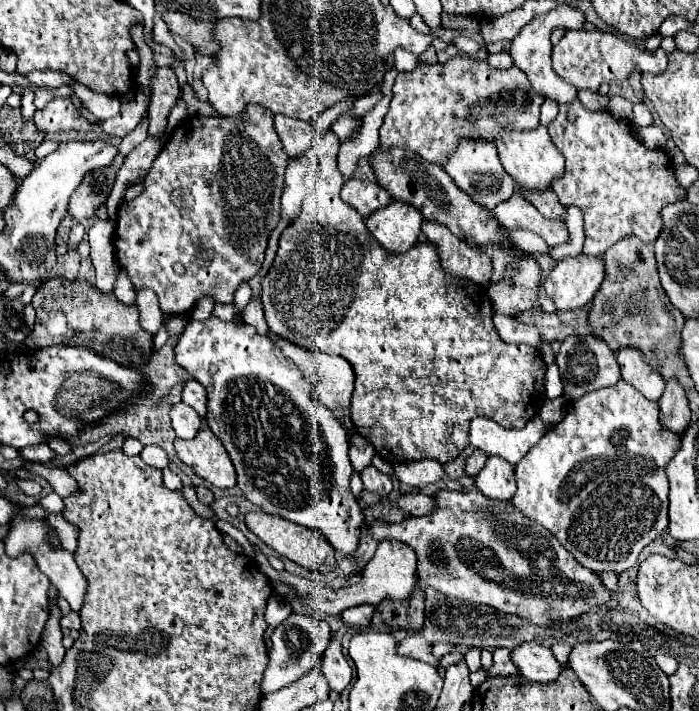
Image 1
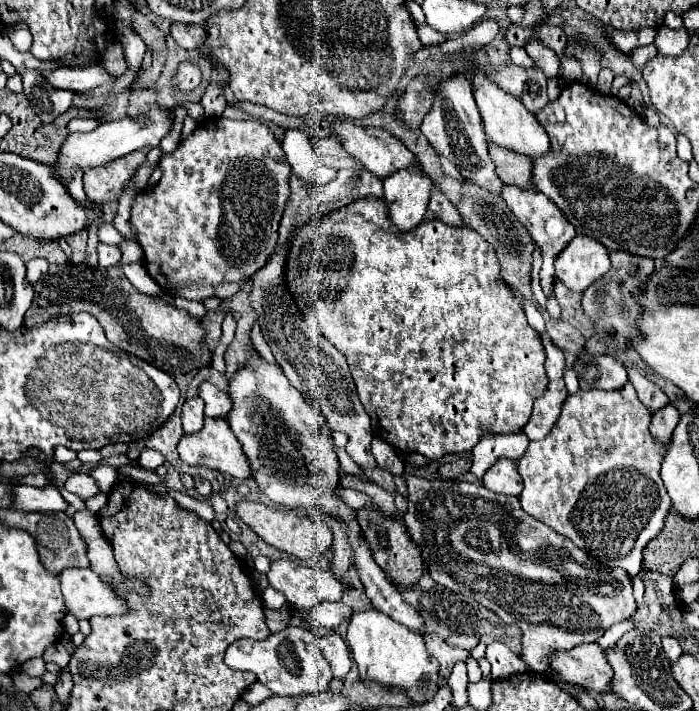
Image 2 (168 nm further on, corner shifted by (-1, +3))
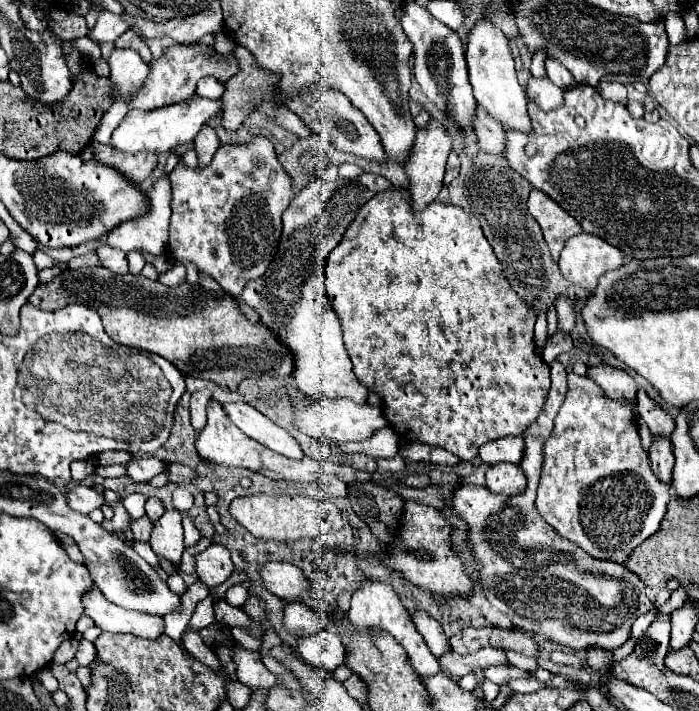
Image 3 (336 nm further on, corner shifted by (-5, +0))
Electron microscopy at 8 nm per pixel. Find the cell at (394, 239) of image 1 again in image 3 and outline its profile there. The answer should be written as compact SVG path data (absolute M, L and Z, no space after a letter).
M431 117L423 129L417 129L417 141L411 149L409 161L405 163L405 173L409 175L409 181L411 181L411 197L413 197L415 209L423 209L431 201L435 201L435 197L439 195L443 187L443 175L445 175L449 153L451 153L451 137L443 127L443 123Z

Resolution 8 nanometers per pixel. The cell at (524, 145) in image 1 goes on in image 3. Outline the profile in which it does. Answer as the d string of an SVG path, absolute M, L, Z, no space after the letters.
M487 17L479 19L473 29L467 35L467 49L465 49L467 69L469 69L469 81L473 85L473 95L479 105L491 113L497 121L503 125L511 125L515 129L531 129L529 115L527 115L527 95L523 87L517 83L513 57L509 49L509 39L505 33L495 27Z

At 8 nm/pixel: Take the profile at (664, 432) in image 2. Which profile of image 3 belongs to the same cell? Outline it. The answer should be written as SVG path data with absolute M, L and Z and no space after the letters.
M667 439L667 441L653 441L649 459L651 459L651 469L653 469L655 477L657 477L661 483L671 485L671 471L673 471L673 461L675 461L675 457L673 457L673 453L671 453L671 443L669 443L669 439Z

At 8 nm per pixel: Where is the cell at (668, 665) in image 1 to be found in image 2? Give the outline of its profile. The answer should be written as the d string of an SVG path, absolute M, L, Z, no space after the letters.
M663 638L663 650L665 650L665 656L669 662L677 662L679 656L683 654L683 650L675 638Z

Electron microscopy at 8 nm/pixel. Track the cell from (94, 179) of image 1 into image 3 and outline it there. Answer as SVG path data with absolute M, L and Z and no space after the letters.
M93 141L93 155L99 163L111 165L125 173L133 183L145 181L157 167L157 153L123 153L111 145Z

